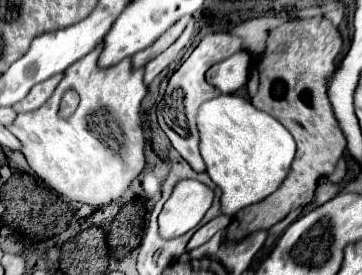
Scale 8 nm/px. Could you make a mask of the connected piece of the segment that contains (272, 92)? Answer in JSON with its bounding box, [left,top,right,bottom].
[226,16,346,242]

